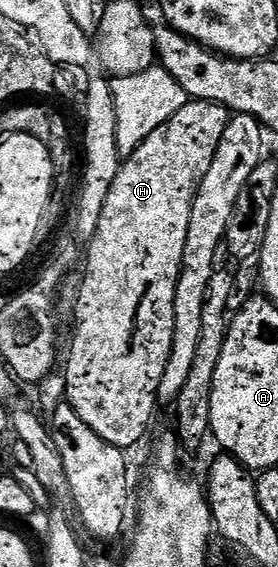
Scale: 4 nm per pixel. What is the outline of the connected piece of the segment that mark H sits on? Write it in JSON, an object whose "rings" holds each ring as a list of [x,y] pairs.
{"rings":[[[189,101],[170,117],[132,155],[127,156],[120,164],[118,177],[114,177],[114,185],[110,185],[110,193],[106,197],[106,205],[102,205],[102,217],[98,217],[98,229],[87,240],[88,243],[88,268],[84,271],[84,280],[80,283],[80,296],[76,299],[76,332],[72,335],[72,348],[68,351],[68,364],[62,368],[66,381],[66,401],[110,445],[121,449],[129,449],[135,443],[144,439],[148,426],[152,423],[152,414],[158,408],[158,385],[162,385],[162,373],[166,373],[166,361],[170,361],[170,349],[174,341],[174,293],[178,289],[178,277],[182,269],[182,257],[186,249],[186,233],[190,229],[190,209],[200,188],[202,177],[206,177],[206,169],[210,169],[210,161],[214,161],[214,153],[218,153],[218,141],[222,141],[222,133],[226,129],[230,118],[227,107],[217,103],[201,103]]]}

